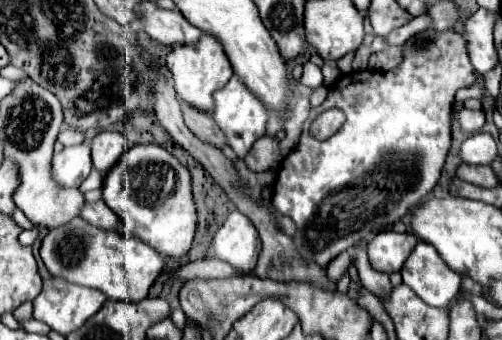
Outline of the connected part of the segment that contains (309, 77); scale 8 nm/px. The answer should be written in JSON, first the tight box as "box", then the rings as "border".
{"box":[301,62,323,88],"border":[[[305,62],[303,64],[303,76],[301,76],[301,84],[309,86],[309,88],[317,88],[323,84],[323,74],[321,68],[315,66],[313,62]]]}

